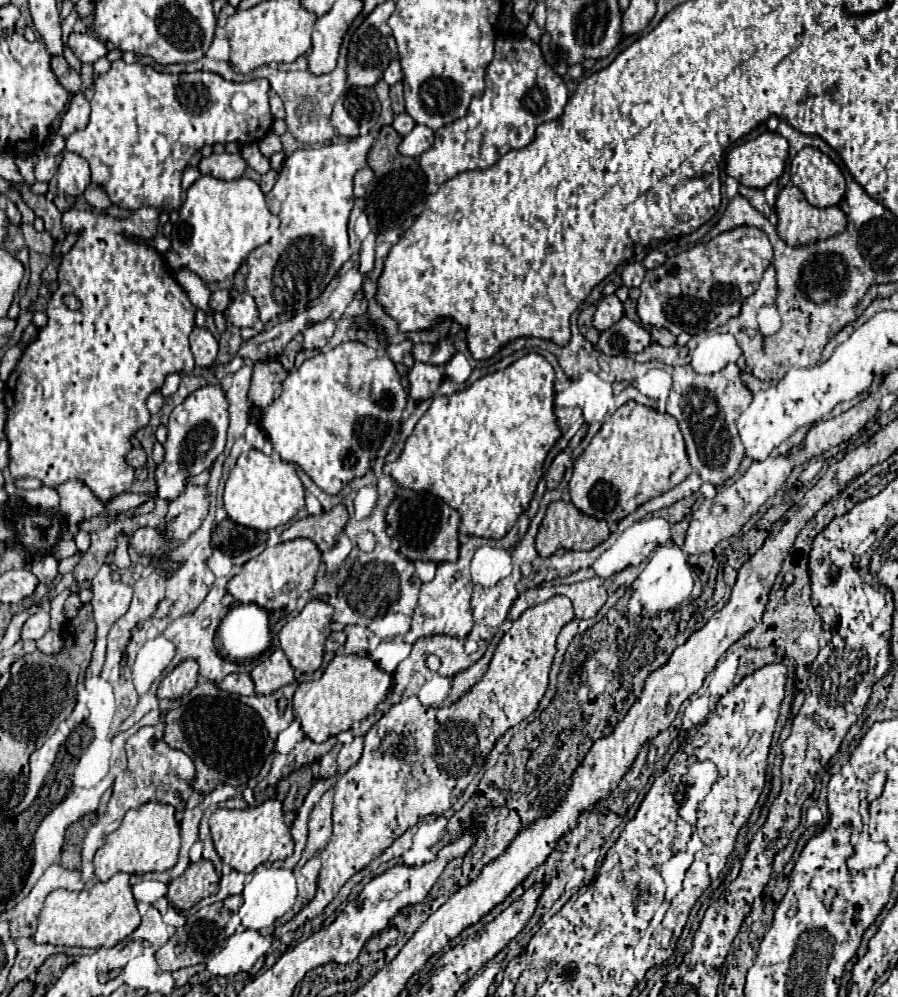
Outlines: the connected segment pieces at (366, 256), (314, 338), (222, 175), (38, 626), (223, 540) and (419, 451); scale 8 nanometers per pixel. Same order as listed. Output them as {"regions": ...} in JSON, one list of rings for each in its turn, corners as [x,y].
{"regions":[[[[370,233],[362,241],[360,257],[358,257],[358,271],[368,279],[368,273],[374,269],[374,243],[376,243],[376,233]]],[[[332,319],[328,321],[322,321],[322,323],[316,323],[316,325],[310,325],[306,331],[304,331],[304,341],[302,341],[302,347],[304,349],[322,349],[328,339],[332,337],[336,329],[336,323]]],[[[212,153],[210,157],[204,157],[198,165],[200,173],[204,175],[212,175],[216,179],[224,179],[224,181],[232,181],[232,179],[238,179],[244,175],[244,169],[246,169],[246,161],[242,159],[240,153],[222,153],[222,155],[216,155]]],[[[42,605],[42,611],[32,615],[24,627],[22,627],[22,639],[32,639],[38,641],[46,631],[50,629],[50,615],[48,615],[48,605]]],[[[224,519],[212,531],[212,545],[224,551],[228,557],[238,557],[256,547],[256,531],[238,525],[232,519]]],[[[528,353],[506,369],[480,377],[462,391],[434,397],[430,409],[406,439],[402,455],[394,463],[386,463],[384,473],[406,489],[436,493],[436,497],[458,509],[462,517],[460,533],[502,539],[528,509],[542,477],[544,459],[560,435],[554,415],[554,369],[540,353]]]]}

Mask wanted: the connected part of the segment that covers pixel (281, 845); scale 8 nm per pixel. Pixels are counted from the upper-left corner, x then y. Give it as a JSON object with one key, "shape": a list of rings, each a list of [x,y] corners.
{"shape":[[[268,799],[250,809],[216,809],[210,815],[210,831],[222,863],[240,873],[250,873],[270,859],[282,861],[294,851],[294,839],[290,835],[290,827],[284,823],[284,811],[278,799]]]}

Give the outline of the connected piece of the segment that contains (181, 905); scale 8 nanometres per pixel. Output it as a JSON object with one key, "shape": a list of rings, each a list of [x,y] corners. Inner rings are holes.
{"shape":[[[200,859],[198,863],[190,863],[190,867],[168,883],[168,901],[178,911],[188,911],[192,905],[202,901],[204,897],[216,895],[220,885],[220,875],[216,873],[212,861]]]}

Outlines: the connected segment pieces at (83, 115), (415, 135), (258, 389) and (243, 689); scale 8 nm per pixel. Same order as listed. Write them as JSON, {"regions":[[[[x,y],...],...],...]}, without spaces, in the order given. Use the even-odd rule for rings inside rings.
{"regions":[[[[76,93],[70,101],[68,111],[64,113],[62,121],[60,121],[60,129],[58,135],[62,135],[64,139],[68,139],[74,131],[84,129],[84,125],[88,125],[88,101],[82,93]]],[[[416,125],[400,143],[400,153],[408,157],[420,157],[434,143],[434,131],[424,125]]],[[[260,361],[254,365],[254,373],[252,373],[252,385],[250,385],[250,401],[260,407],[266,409],[282,391],[282,381],[286,379],[286,369],[282,367],[280,361]]],[[[230,673],[226,675],[218,687],[228,693],[238,693],[238,695],[254,695],[254,681],[250,679],[248,673]]]]}

